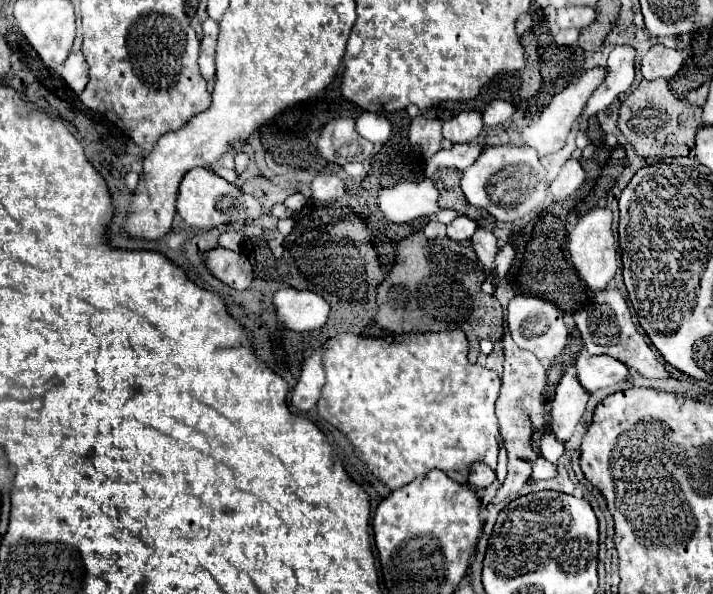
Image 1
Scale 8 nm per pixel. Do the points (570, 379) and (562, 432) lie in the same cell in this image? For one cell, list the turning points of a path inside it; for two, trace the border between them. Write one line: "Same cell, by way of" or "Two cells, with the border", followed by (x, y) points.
Same cell, by way of (565, 406)

